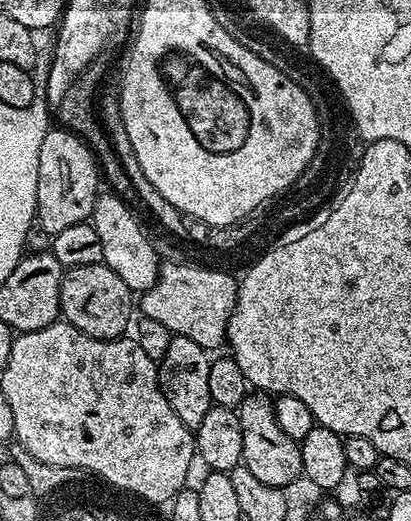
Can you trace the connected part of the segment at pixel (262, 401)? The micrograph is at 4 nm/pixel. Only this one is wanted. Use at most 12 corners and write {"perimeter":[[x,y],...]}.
{"perimeter":[[273,399],[236,408],[243,465],[263,485],[302,478],[301,448],[275,421]]}

